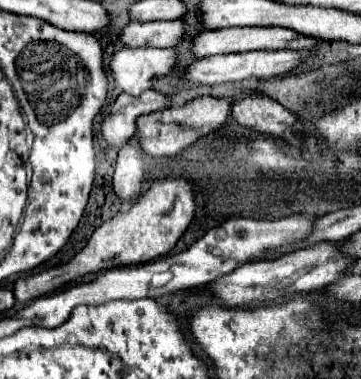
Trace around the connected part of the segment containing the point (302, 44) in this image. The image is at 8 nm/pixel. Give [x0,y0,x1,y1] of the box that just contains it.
[190,27,318,59]

